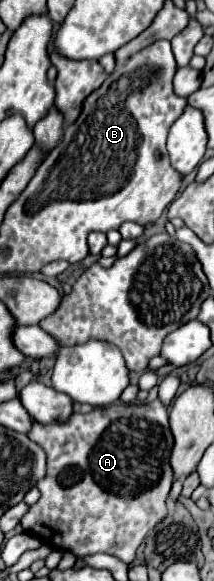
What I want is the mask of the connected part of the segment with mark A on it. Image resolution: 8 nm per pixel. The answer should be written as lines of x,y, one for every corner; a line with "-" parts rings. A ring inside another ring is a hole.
157,399
153,403
117,403
105,409
93,409
87,415
73,413
65,423
35,423
29,437
43,447
47,455
47,477
37,483
41,499
31,505
21,519
25,533
39,537
45,545
71,551
77,557
107,553
131,565
147,531
167,515
165,499
171,491
173,469
169,465
171,429
169,411

